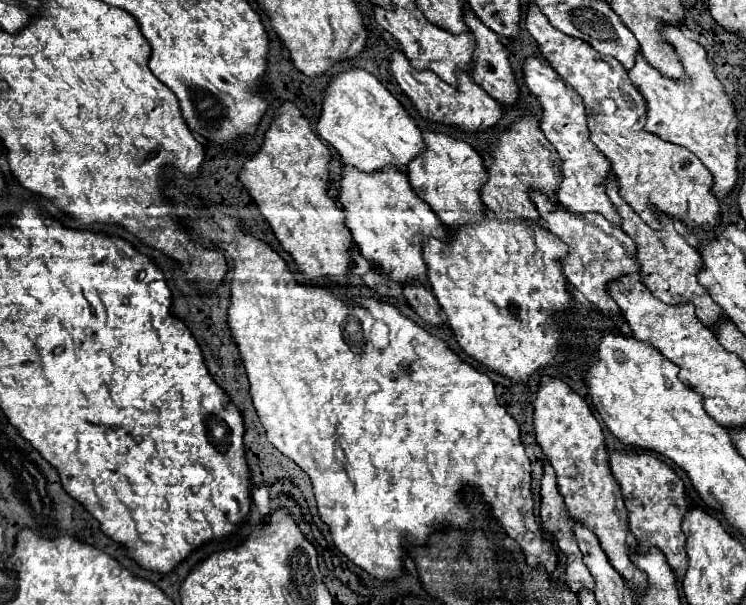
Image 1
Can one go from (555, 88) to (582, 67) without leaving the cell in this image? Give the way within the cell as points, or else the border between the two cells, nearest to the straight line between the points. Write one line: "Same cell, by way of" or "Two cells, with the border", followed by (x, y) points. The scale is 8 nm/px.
Two cells, with the border (539, 54), (548, 61), (552, 69), (562, 78), (562, 81), (572, 87), (582, 98), (586, 110), (590, 141), (602, 153)

